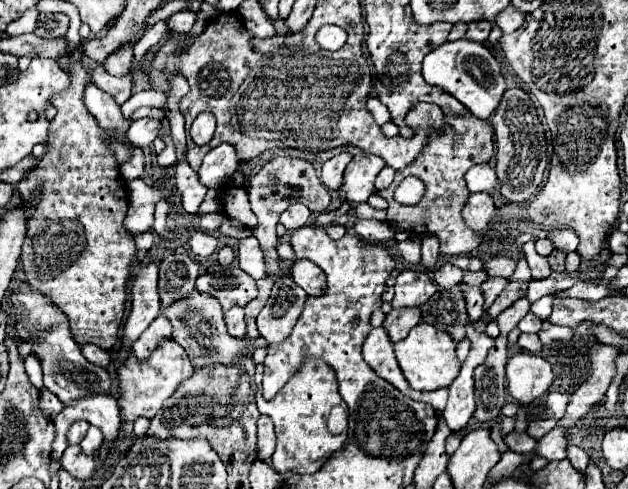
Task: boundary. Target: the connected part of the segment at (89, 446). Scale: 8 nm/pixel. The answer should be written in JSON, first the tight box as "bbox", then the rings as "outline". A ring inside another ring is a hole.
{"bbox":[82,426,102,454],"outline":[[[94,426],[88,430],[88,434],[86,434],[86,438],[82,440],[82,452],[84,454],[94,454],[98,448],[100,448],[100,442],[102,442],[102,438],[100,438],[100,430],[96,430]]]}

